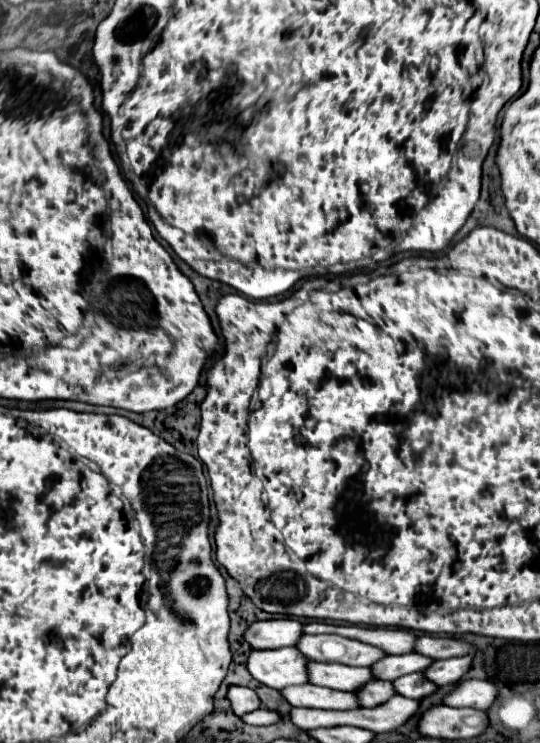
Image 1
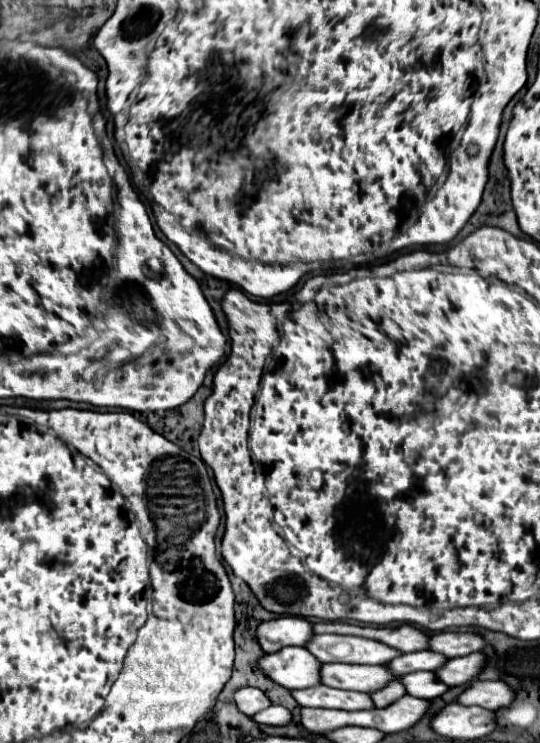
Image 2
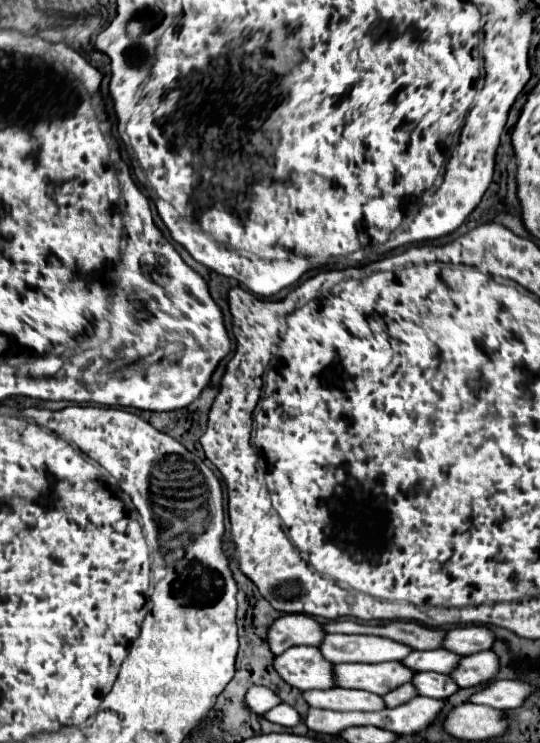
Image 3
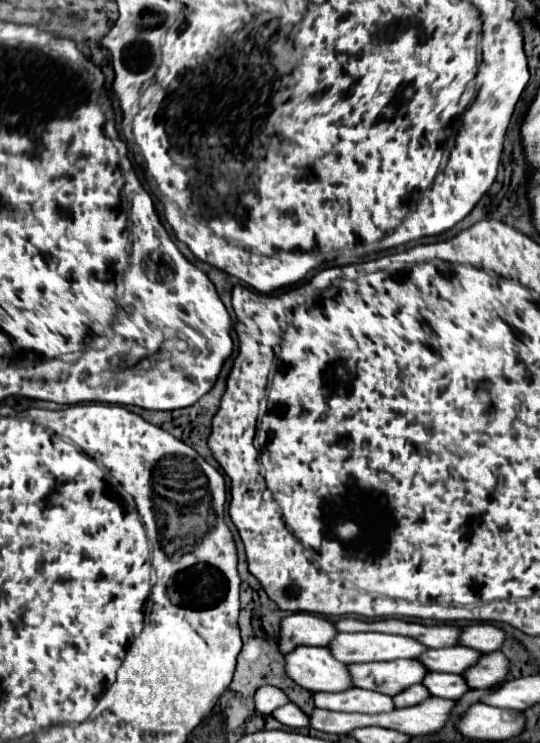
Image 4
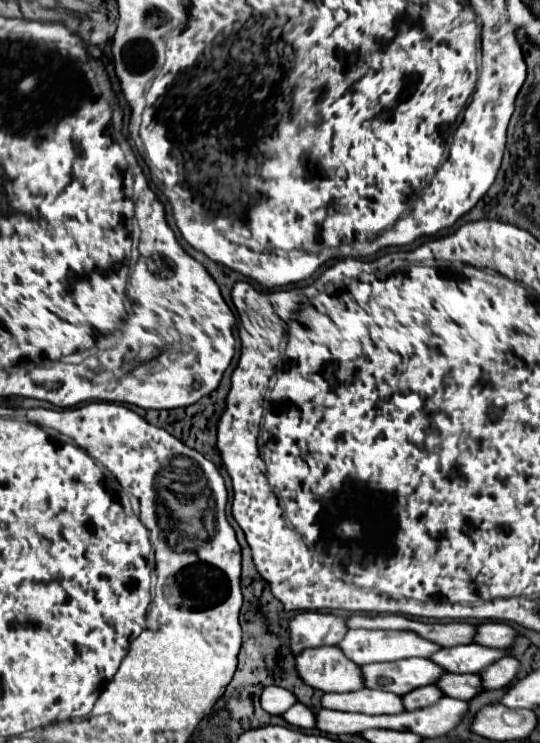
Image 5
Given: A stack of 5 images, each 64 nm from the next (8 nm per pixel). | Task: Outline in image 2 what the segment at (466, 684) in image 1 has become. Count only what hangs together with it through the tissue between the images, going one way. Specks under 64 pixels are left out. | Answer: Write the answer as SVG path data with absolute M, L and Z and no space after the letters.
M474 680L468 690L458 698L460 704L466 706L482 706L488 708L492 712L500 710L500 708L508 708L516 698L516 692L512 690L512 686L508 686L506 682L482 682L482 680Z

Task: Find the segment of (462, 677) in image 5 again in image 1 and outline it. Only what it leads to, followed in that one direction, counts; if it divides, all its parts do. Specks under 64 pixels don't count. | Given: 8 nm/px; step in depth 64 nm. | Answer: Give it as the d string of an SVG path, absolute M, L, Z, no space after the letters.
M414 672L414 674L408 674L408 676L400 676L394 680L394 688L396 692L400 692L402 696L406 698L414 698L414 700L422 700L430 694L434 694L438 688L436 684L428 682L428 678L424 678L424 674L420 672Z

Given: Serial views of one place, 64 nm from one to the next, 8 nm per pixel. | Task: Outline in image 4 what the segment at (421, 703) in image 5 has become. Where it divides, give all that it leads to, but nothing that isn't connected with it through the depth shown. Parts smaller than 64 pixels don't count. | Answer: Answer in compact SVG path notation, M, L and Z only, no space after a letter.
M418 684L418 686L412 686L412 688L396 694L394 702L396 702L396 708L410 708L412 704L420 704L420 700L426 700L426 698L430 698L428 688Z

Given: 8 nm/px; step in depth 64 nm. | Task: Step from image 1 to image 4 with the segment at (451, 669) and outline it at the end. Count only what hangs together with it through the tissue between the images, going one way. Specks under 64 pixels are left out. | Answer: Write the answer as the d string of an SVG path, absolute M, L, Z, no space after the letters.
M502 652L484 654L480 662L464 672L464 678L472 688L494 688L506 680L510 672L510 660Z

